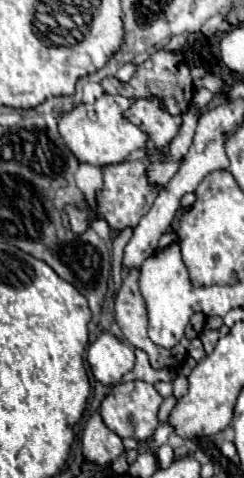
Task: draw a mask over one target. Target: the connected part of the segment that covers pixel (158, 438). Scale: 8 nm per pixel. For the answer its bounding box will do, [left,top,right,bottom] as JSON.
[148,425,173,453]

